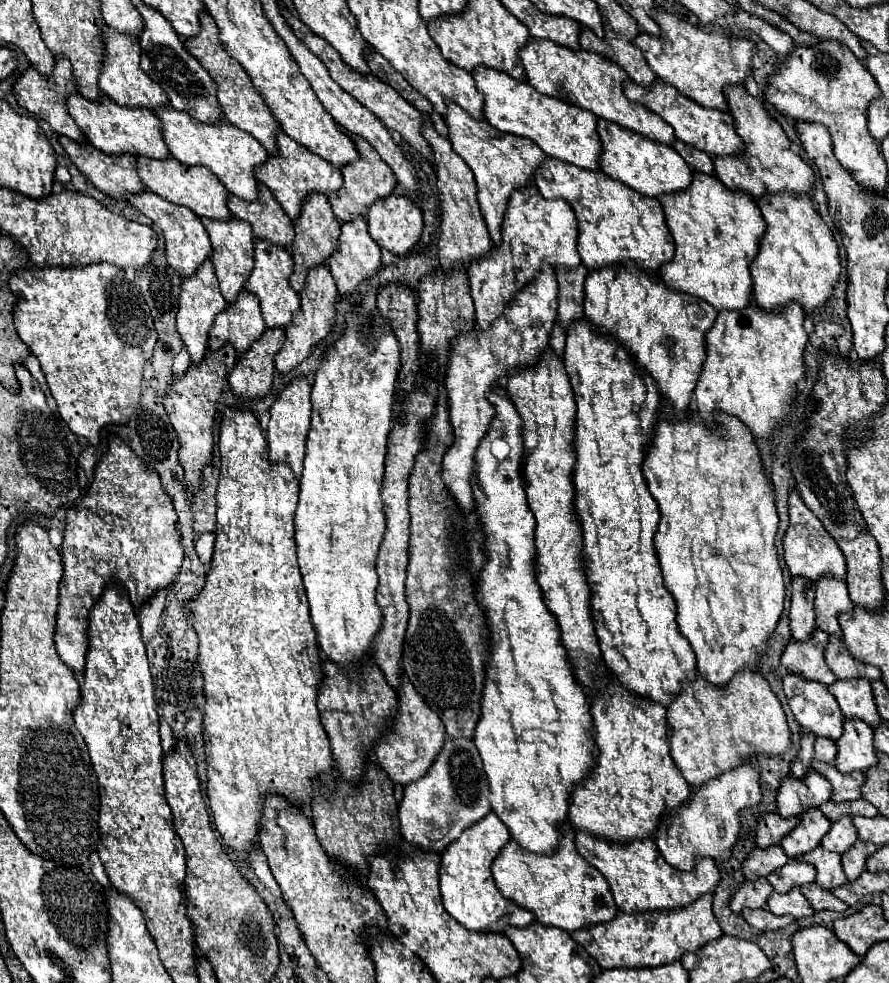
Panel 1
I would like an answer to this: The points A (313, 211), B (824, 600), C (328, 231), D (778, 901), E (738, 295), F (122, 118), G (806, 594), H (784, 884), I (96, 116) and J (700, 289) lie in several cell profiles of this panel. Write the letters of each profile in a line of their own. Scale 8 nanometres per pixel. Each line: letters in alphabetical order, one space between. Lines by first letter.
A C
B
D
E J
F I
G
H

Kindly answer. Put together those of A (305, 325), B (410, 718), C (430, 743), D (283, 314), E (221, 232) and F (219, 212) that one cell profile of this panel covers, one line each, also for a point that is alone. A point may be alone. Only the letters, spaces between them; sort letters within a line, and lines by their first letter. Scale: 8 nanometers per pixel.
A
B C
D
E
F

